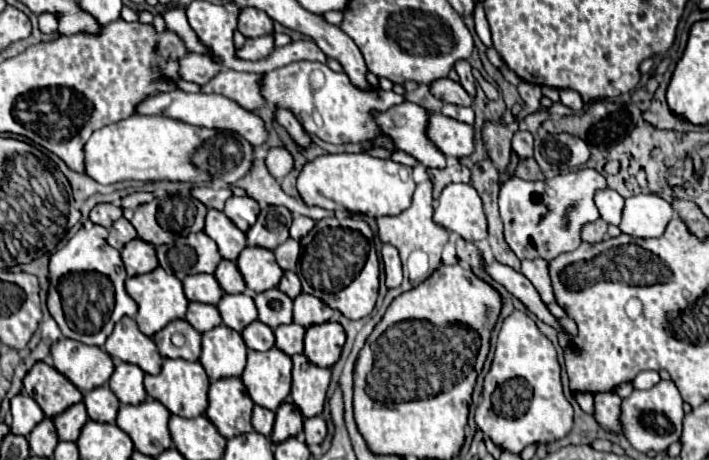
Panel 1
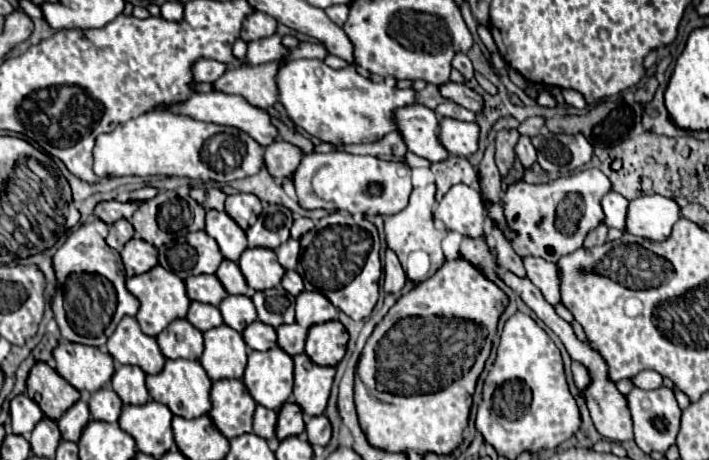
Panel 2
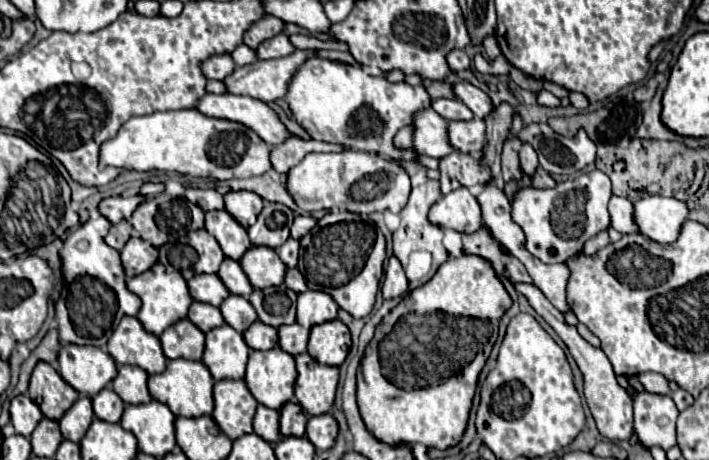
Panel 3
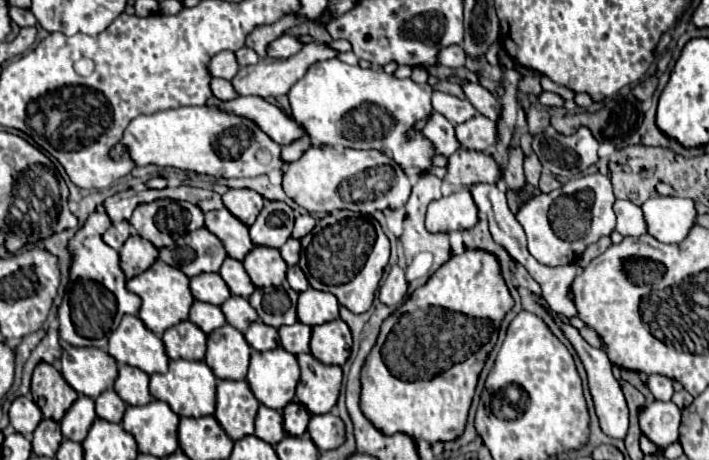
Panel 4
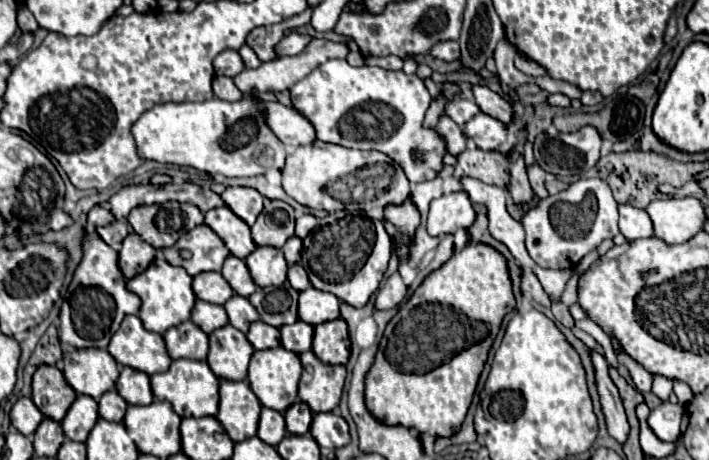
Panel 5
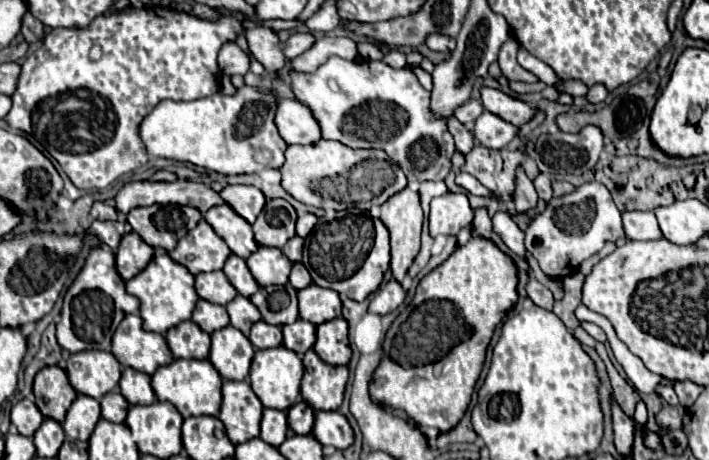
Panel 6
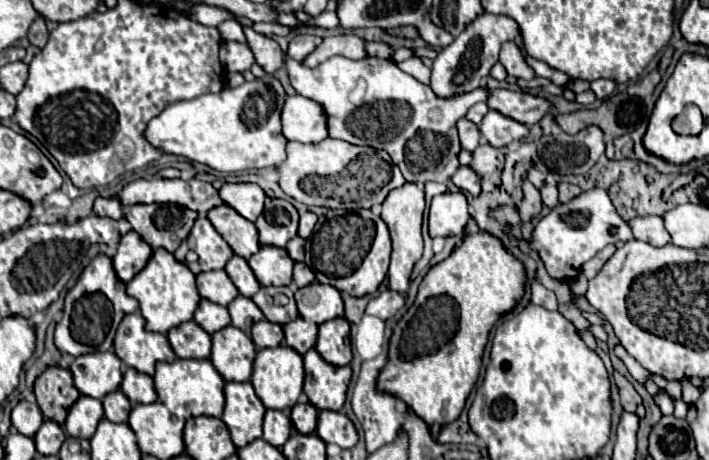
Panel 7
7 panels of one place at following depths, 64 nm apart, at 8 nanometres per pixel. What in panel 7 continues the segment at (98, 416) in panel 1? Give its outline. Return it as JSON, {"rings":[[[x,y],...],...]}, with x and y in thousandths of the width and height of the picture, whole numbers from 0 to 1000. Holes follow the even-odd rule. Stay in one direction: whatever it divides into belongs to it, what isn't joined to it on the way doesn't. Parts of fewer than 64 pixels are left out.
{"rings":[[[169,848],[155,852],[144,878],[147,878],[147,909],[152,909],[155,917],[178,917],[186,891],[183,870]]]}

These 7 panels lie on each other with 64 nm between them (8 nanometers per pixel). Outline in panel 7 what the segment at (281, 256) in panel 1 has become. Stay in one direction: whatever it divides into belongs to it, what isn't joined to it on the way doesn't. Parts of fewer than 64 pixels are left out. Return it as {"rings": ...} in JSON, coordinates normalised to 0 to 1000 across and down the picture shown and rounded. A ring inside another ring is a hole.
{"rings":[[[415,513],[406,530],[403,530],[403,548],[415,570],[426,570],[429,565],[429,522],[423,513]]]}

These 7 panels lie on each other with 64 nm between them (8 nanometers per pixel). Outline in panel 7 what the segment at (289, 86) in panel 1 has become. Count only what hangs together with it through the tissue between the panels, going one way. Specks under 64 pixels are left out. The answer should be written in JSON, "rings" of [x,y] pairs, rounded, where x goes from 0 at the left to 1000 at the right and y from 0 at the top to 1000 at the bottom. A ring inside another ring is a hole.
{"rings":[[[471,122],[443,152],[426,143],[426,135],[403,126],[403,157],[409,161],[409,183],[423,209],[451,226],[454,243],[460,248],[465,300],[502,317],[544,326],[553,352],[567,370],[570,387],[581,400],[601,400],[606,391],[629,396],[643,374],[649,361],[643,265],[657,248],[663,230],[683,222],[688,204],[688,191],[671,191],[663,204],[623,217],[612,209],[606,187],[598,187],[584,165],[567,157],[553,130],[522,122],[511,130]],[[547,222],[553,252],[544,248]],[[511,230],[519,230],[519,252],[502,252],[502,239]]]}

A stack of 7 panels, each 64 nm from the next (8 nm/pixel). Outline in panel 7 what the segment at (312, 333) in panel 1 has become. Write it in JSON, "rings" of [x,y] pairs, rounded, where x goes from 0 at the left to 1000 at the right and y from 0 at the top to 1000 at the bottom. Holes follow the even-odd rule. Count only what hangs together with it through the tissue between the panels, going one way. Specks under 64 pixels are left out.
{"rings":[[[471,691],[465,700],[457,700],[449,709],[449,743],[446,761],[449,770],[471,791],[471,796],[488,796],[496,783],[496,757],[494,757],[494,704],[488,691]]]}

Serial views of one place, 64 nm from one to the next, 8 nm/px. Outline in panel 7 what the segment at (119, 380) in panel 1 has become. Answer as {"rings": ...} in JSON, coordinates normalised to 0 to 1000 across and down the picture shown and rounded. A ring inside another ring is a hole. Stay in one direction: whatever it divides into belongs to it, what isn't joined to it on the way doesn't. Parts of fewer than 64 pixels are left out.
{"rings":[[[178,800],[169,848],[186,878],[212,878],[220,870],[217,826],[209,813],[200,813],[189,800]]]}

